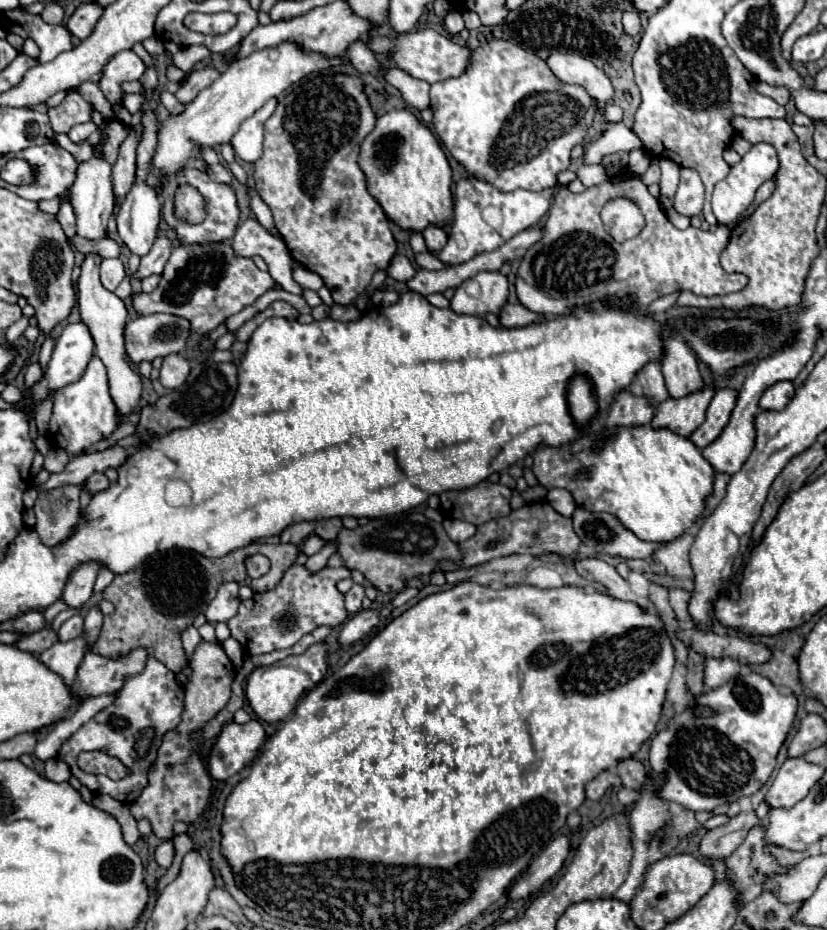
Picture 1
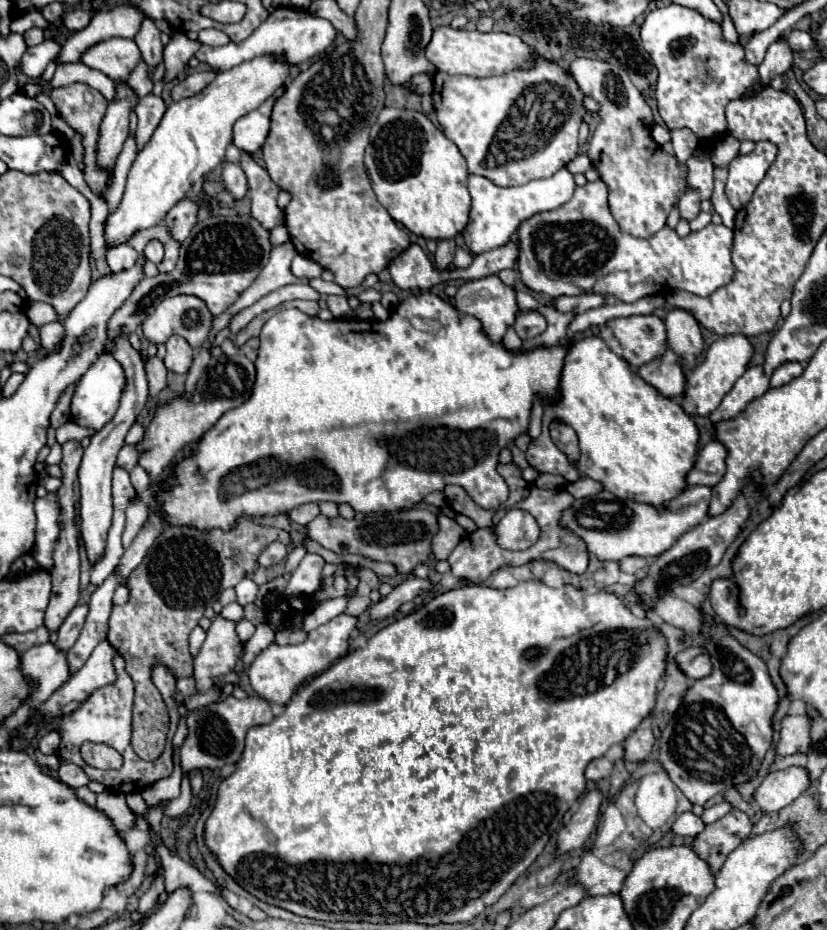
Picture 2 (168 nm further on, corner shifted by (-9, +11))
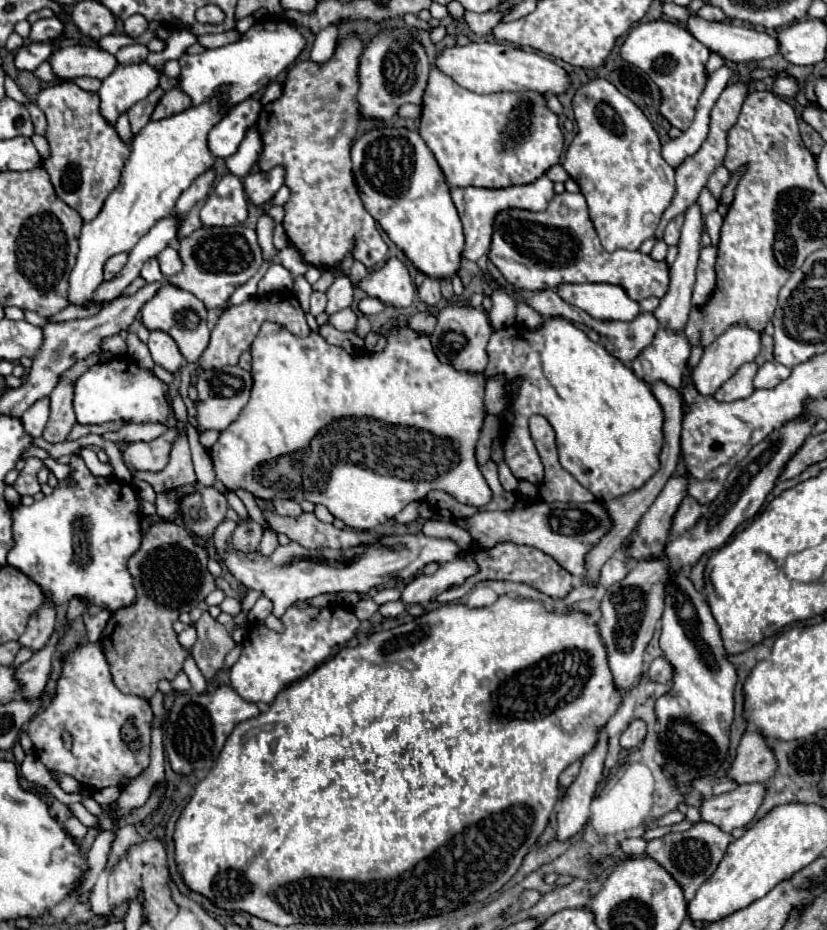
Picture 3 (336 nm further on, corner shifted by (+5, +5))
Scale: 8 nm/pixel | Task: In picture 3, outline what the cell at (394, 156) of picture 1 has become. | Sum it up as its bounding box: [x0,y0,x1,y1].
[352,127,464,279]

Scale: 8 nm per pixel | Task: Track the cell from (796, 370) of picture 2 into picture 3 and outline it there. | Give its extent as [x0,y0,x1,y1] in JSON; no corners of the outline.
[754,361,790,389]

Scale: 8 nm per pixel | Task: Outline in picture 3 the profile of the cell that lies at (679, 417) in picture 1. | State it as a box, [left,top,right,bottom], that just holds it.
[692,325,760,395]

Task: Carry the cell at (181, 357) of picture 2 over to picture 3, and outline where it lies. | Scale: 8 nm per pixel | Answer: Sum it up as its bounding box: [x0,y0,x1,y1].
[148,331,184,373]

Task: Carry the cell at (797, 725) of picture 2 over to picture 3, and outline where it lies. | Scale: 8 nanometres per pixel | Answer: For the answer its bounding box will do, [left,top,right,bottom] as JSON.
[728,729,778,783]

